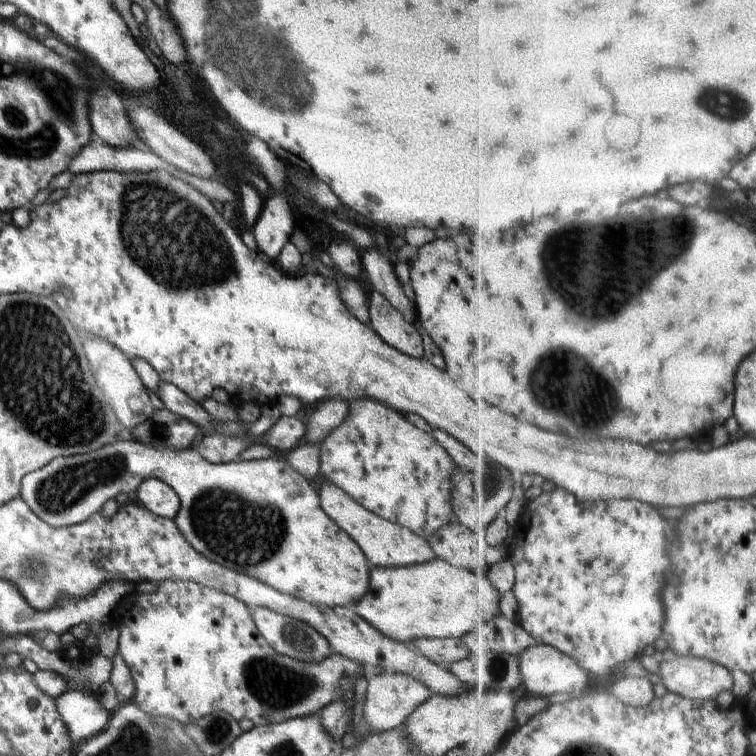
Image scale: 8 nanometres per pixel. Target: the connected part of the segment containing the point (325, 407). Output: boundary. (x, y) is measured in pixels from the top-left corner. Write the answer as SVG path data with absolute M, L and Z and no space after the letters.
M324 400L315 409L309 414L307 431L302 442L320 444L330 434L330 430L342 424L348 416L348 404L344 400Z

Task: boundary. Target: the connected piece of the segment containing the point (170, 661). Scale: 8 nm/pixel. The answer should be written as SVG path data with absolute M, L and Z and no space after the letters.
M164 580L157 584L155 592L151 594L141 594L135 590L135 594L132 592L130 596L126 596L120 606L111 614L111 622L118 630L120 630L119 647L118 652L122 656L122 660L126 662L128 670L132 675L134 681L135 692L132 697L132 702L145 712L147 715L154 716L154 718L172 718L178 720L182 725L190 724L198 718L204 718L212 712L225 712L230 714L234 720L241 720L246 718L252 721L255 726L262 726L267 724L278 724L279 722L286 722L295 718L308 718L308 716L314 716L318 714L322 708L330 706L332 702L340 700L342 698L340 681L344 678L348 678L352 686L355 686L356 681L361 672L362 665L356 660L350 660L342 654L338 654L332 650L328 658L324 658L322 662L300 662L294 660L288 656L284 656L276 652L266 639L258 632L254 620L252 620L251 608L246 604L228 596L224 591L214 590L214 588L208 588L196 582L187 580Z

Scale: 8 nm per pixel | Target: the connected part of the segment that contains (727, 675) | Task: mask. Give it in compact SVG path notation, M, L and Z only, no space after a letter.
M677 656L668 661L663 660L656 680L664 683L673 692L686 698L699 700L716 700L722 692L734 690L736 680L732 670L722 664L716 664L707 658L692 656Z

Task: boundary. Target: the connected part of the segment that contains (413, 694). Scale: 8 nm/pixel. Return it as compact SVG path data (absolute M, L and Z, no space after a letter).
M384 672L368 676L366 700L363 706L365 726L371 733L383 733L406 722L408 717L420 704L432 696L432 692L420 684L416 678L402 672Z

